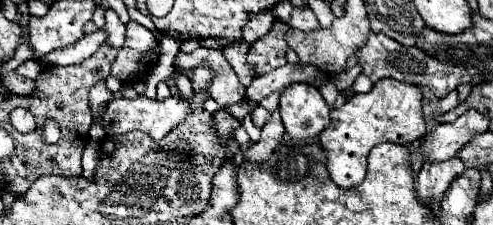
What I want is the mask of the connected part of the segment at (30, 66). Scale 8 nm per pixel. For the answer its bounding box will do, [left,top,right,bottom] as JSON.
[17,61,41,79]

